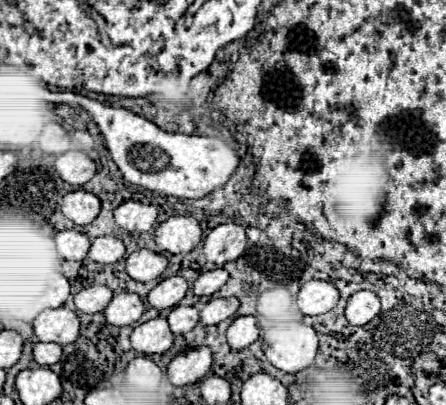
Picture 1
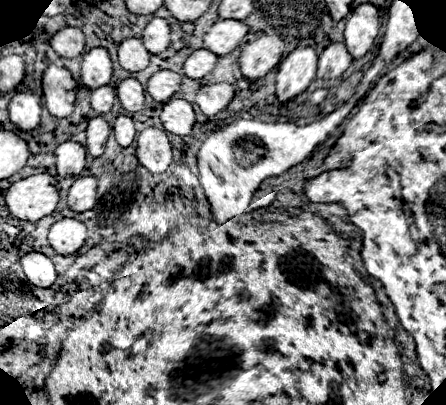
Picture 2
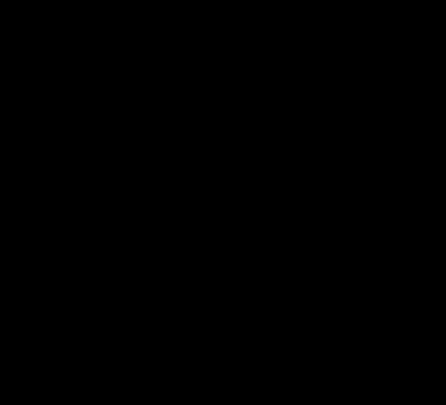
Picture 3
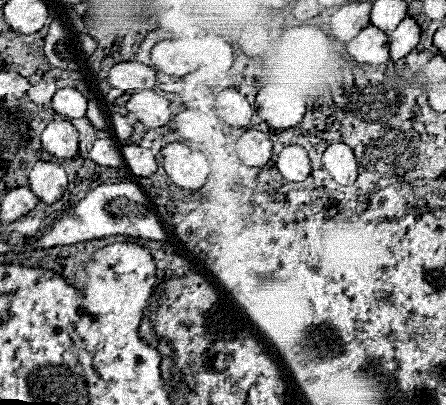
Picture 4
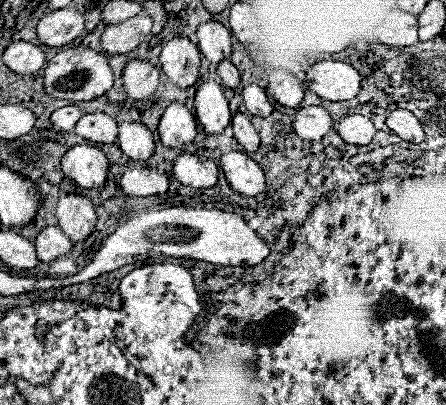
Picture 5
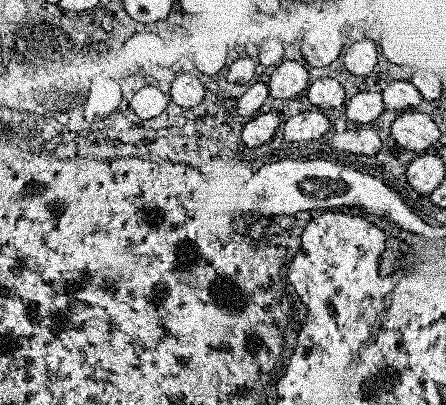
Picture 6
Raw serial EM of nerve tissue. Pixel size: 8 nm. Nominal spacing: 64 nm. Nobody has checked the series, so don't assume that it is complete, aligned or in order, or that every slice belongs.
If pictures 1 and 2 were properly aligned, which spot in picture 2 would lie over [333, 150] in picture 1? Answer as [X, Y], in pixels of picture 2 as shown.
[229, 288]

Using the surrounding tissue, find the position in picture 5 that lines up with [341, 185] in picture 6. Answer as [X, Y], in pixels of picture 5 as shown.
[158, 230]

